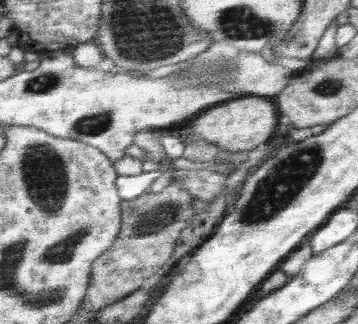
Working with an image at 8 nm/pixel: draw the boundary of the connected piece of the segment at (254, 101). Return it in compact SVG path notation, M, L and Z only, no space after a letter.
M247 95L239 97L239 100L226 101L212 110L207 110L201 114L192 123L188 124L189 128L183 128L185 136L195 135L197 139L209 141L217 147L225 148L231 153L248 150L252 154L259 151L257 144L267 142L271 134L275 132L277 126L277 106L269 97Z

